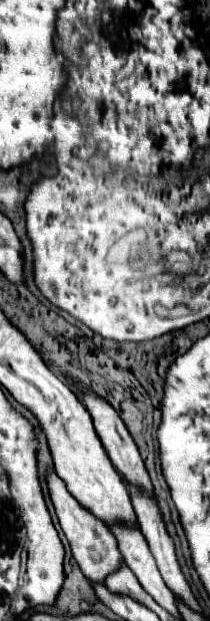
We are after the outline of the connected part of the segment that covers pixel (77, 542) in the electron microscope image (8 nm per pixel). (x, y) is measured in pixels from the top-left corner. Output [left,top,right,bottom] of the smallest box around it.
[46,467,122,583]

